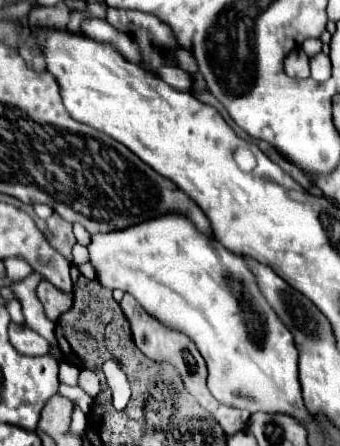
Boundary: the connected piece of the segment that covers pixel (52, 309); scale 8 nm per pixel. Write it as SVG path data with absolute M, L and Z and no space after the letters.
M42 281L36 287L36 295L44 307L44 313L66 313L72 307L72 295L56 289L50 281Z

